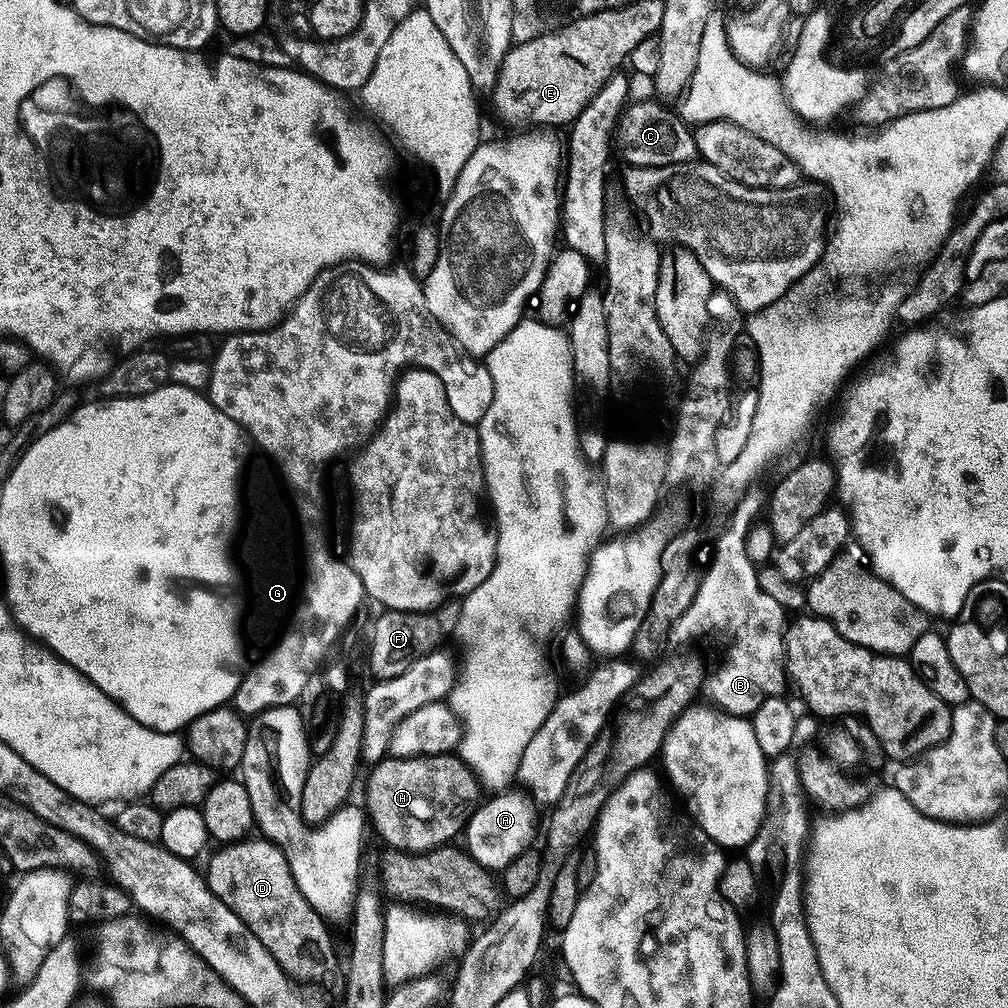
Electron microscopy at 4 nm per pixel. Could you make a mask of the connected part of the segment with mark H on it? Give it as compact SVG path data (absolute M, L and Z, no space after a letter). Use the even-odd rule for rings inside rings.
M457 755L388 756L375 761L371 768L372 773L364 784L363 811L389 849L428 852L455 841L452 839L459 832L461 835L477 803L478 781Z

